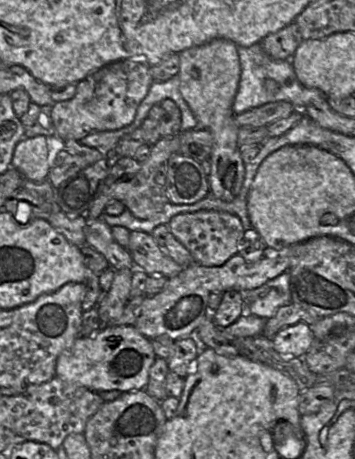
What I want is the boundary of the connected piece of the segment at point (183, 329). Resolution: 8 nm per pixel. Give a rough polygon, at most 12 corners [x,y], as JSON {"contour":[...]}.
{"contour":[[293,246],[193,263],[147,296],[134,327],[189,338],[212,294],[249,292],[288,271]]}

